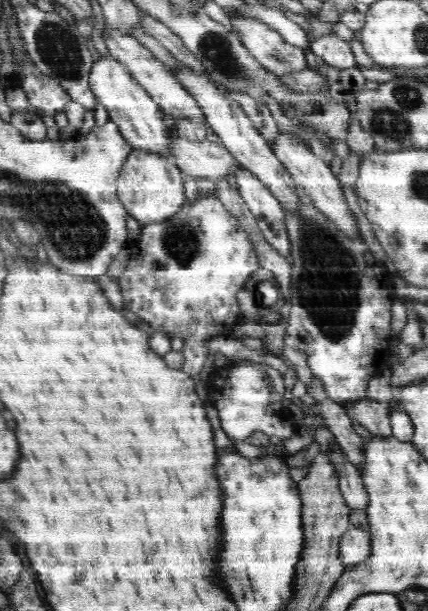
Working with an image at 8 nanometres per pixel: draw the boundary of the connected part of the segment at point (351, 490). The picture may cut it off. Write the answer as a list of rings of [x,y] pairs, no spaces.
[[[333,447],[333,461],[339,471],[339,485],[347,507],[353,509],[368,508],[368,489],[364,486],[360,471],[349,463],[349,459],[343,454],[342,448]]]

